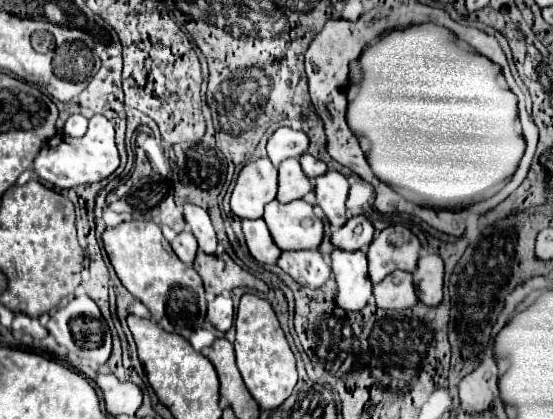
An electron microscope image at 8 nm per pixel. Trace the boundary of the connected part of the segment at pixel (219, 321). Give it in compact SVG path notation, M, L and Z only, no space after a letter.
M216 296L212 302L208 302L208 318L210 322L220 330L220 332L228 332L232 326L232 316L234 316L234 308L232 308L232 298L228 296Z

